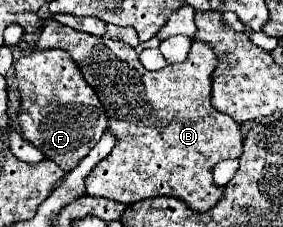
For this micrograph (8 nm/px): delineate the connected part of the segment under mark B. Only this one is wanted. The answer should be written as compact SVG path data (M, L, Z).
M41 20L41 34L35 46L63 48L69 52L69 56L79 66L85 82L97 92L107 112L107 130L115 134L115 146L111 154L103 158L85 178L89 196L105 196L123 204L133 204L153 196L177 196L183 198L193 210L209 210L209 206L215 206L215 202L221 198L221 188L213 184L211 170L221 160L239 158L243 152L243 140L239 124L211 104L211 86L213 72L217 68L217 56L209 42L193 40L191 52L185 62L165 66L157 72L143 68L135 48L119 40L73 30L55 20Z

